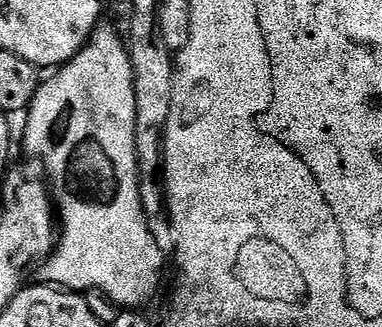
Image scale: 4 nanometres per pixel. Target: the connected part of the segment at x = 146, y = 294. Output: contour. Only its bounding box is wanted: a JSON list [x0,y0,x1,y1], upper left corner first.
[22,25,166,309]

